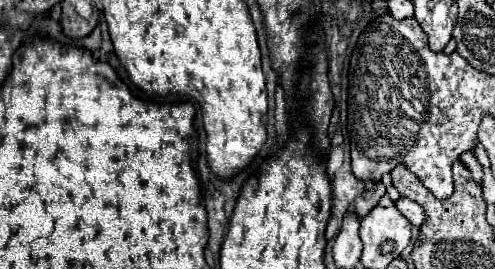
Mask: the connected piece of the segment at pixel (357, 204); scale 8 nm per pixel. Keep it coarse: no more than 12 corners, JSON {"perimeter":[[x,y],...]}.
{"perimeter":[[382,182],[366,190],[352,204],[358,218],[364,218],[386,194]]}

